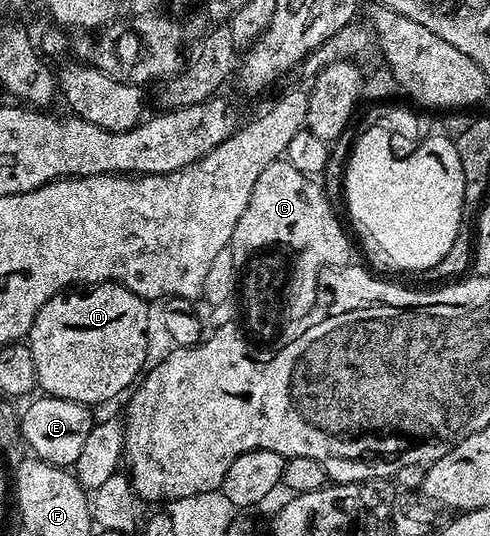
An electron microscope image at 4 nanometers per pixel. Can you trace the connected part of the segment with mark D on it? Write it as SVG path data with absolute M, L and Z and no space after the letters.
M112 283L82 289L73 287L47 299L27 338L29 350L35 359L35 375L40 392L50 397L71 399L80 405L98 407L104 401L119 396L125 388L128 390L142 376L146 368L145 360L149 357L148 308L150 306L145 298L135 295L127 287Z

